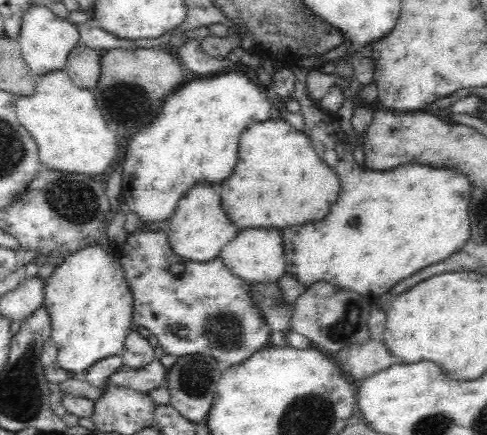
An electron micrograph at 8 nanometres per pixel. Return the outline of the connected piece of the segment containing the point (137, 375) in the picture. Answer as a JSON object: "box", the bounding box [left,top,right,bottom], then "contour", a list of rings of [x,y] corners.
{"box":[109,360,169,391],"contour":[[[153,360],[149,366],[143,367],[140,371],[117,371],[109,383],[125,384],[141,391],[150,391],[153,388],[167,386],[167,377],[169,377],[169,367],[165,367],[161,360]]]}

